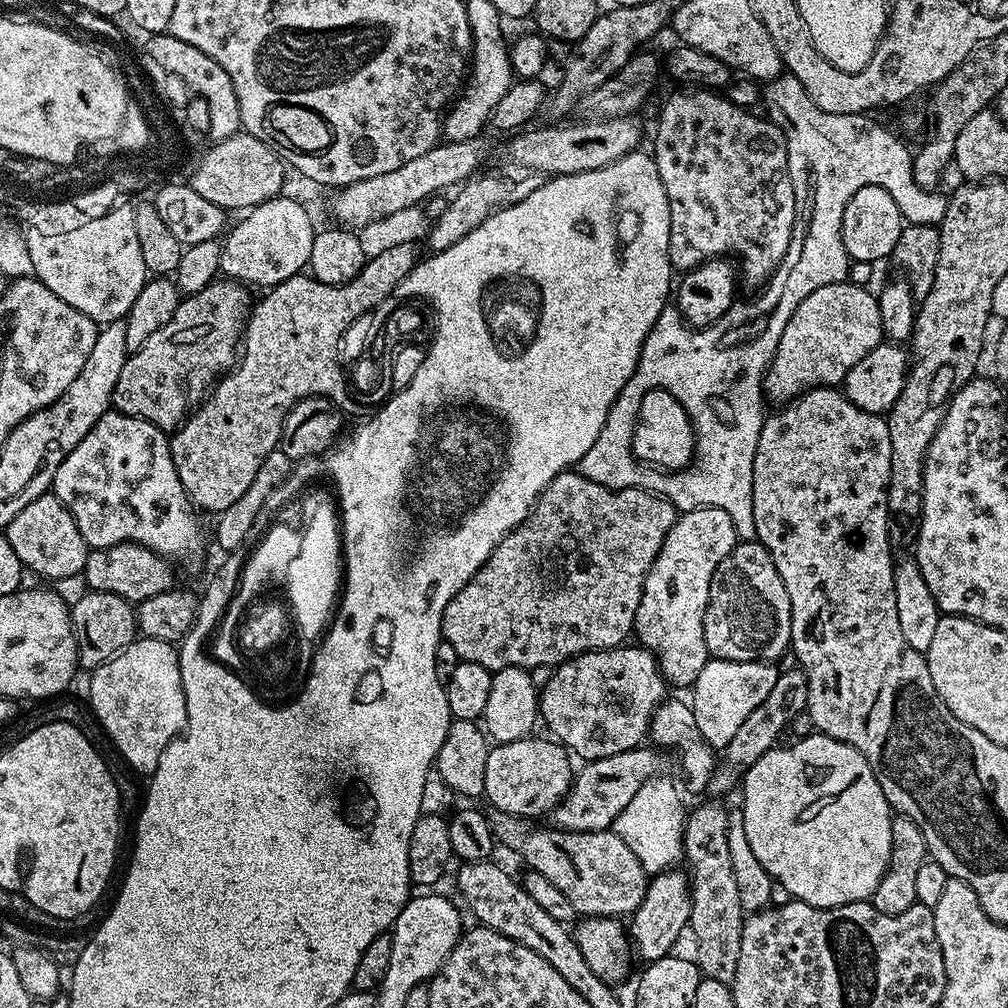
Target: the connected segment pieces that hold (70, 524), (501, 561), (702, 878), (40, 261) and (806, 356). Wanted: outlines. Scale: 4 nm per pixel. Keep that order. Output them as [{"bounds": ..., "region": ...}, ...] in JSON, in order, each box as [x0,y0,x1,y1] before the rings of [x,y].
[{"bounds":[6,494,90,580],"region":[[[45,494],[34,498],[30,506],[18,510],[8,523],[6,535],[14,554],[18,554],[21,565],[48,580],[68,580],[71,576],[79,577],[86,566],[90,551],[82,538],[70,510],[55,494]]]},{"bounds":[442,470,677,673],"region":[[[579,470],[559,472],[548,484],[544,493],[537,498],[532,513],[493,550],[492,557],[478,569],[474,578],[466,582],[466,586],[462,586],[462,590],[458,590],[454,598],[450,598],[444,611],[442,639],[450,642],[450,646],[454,646],[461,660],[478,662],[478,666],[486,666],[491,673],[503,668],[551,669],[566,660],[574,659],[575,656],[581,656],[583,652],[599,652],[621,647],[627,641],[624,639],[633,635],[646,576],[650,566],[654,566],[662,550],[662,542],[674,526],[677,515],[676,507],[655,492],[647,492],[641,488],[607,488],[598,482],[590,482],[590,478],[583,476]]]},{"bounds":[682,802,746,985],"region":[[[712,802],[716,804],[700,804],[696,809],[689,811],[687,813],[686,819],[684,821],[684,850],[682,853],[683,859],[688,860],[688,868],[686,867],[686,875],[690,881],[690,887],[692,889],[692,909],[690,910],[690,918],[688,923],[690,925],[690,936],[696,939],[696,953],[694,953],[694,959],[704,976],[709,976],[714,978],[718,982],[722,982],[726,985],[731,985],[732,979],[734,978],[734,970],[738,970],[738,950],[742,946],[742,930],[744,929],[744,921],[746,919],[745,910],[739,904],[739,892],[737,883],[734,880],[733,867],[730,864],[730,851],[727,845],[727,828],[728,828],[728,815],[729,809],[727,807],[723,808],[720,802]]]},{"bounds":[27,203,150,326],"region":[[[117,203],[114,208],[102,217],[81,219],[81,224],[68,228],[65,232],[31,232],[27,233],[30,262],[34,262],[32,275],[46,285],[62,302],[70,302],[74,310],[82,310],[98,326],[123,320],[128,315],[134,298],[142,294],[144,285],[150,279],[146,262],[142,262],[142,250],[138,246],[138,229],[134,227],[135,207],[130,203]]]},{"bounds":[764,283,885,406],"region":[[[852,283],[822,286],[822,290],[814,290],[814,294],[810,294],[810,298],[794,310],[790,322],[786,322],[786,330],[782,330],[778,350],[764,373],[764,394],[769,401],[777,400],[777,405],[784,406],[812,388],[843,385],[850,366],[854,366],[854,362],[862,362],[862,358],[866,358],[866,354],[870,354],[870,350],[877,348],[885,339],[877,297]]]}]

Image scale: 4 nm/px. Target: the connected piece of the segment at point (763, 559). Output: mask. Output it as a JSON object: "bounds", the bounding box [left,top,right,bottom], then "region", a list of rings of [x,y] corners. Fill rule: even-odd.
{"bounds":[704,542,792,662],"region":[[[759,542],[737,543],[726,558],[714,570],[714,578],[710,582],[710,598],[706,606],[704,633],[708,655],[713,660],[762,660],[765,662],[779,661],[783,652],[789,651],[792,643],[790,634],[790,594],[786,594],[786,586],[778,574],[778,566],[774,566],[774,558]]]}

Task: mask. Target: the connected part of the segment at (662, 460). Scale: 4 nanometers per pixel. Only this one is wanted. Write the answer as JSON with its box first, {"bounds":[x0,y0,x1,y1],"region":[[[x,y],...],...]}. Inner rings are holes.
{"bounds":[632,388,696,472],"region":[[[655,388],[646,394],[646,398],[642,398],[632,439],[632,453],[644,464],[669,472],[678,472],[691,464],[696,454],[696,432],[692,428],[692,419],[674,394]]]}

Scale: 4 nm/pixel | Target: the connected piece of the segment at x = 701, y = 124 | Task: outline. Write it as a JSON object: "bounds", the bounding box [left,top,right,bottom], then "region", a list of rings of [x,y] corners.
{"bounds":[654,90,796,289],"region":[[[676,90],[672,97],[660,108],[660,121],[656,124],[656,152],[654,159],[658,166],[658,178],[662,178],[662,186],[666,186],[666,198],[670,206],[670,246],[668,247],[668,262],[673,269],[686,273],[708,260],[716,257],[736,257],[744,263],[742,280],[752,288],[759,289],[767,283],[774,270],[786,258],[786,250],[790,246],[790,238],[794,230],[796,207],[794,206],[794,186],[790,182],[788,169],[788,138],[783,128],[771,118],[763,115],[755,116],[744,108],[739,108],[732,100],[727,100],[724,94],[712,90]]]}

